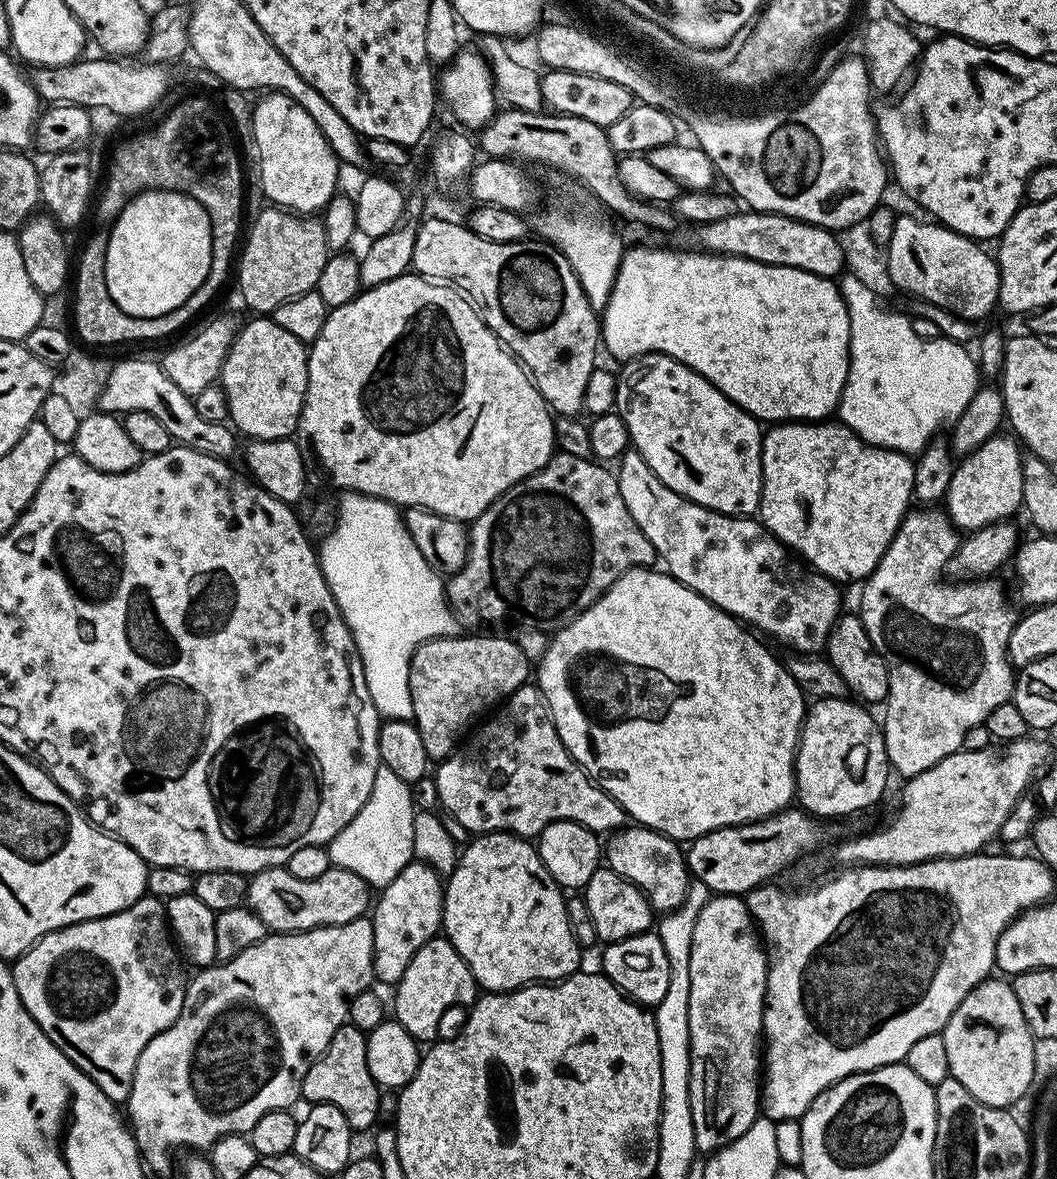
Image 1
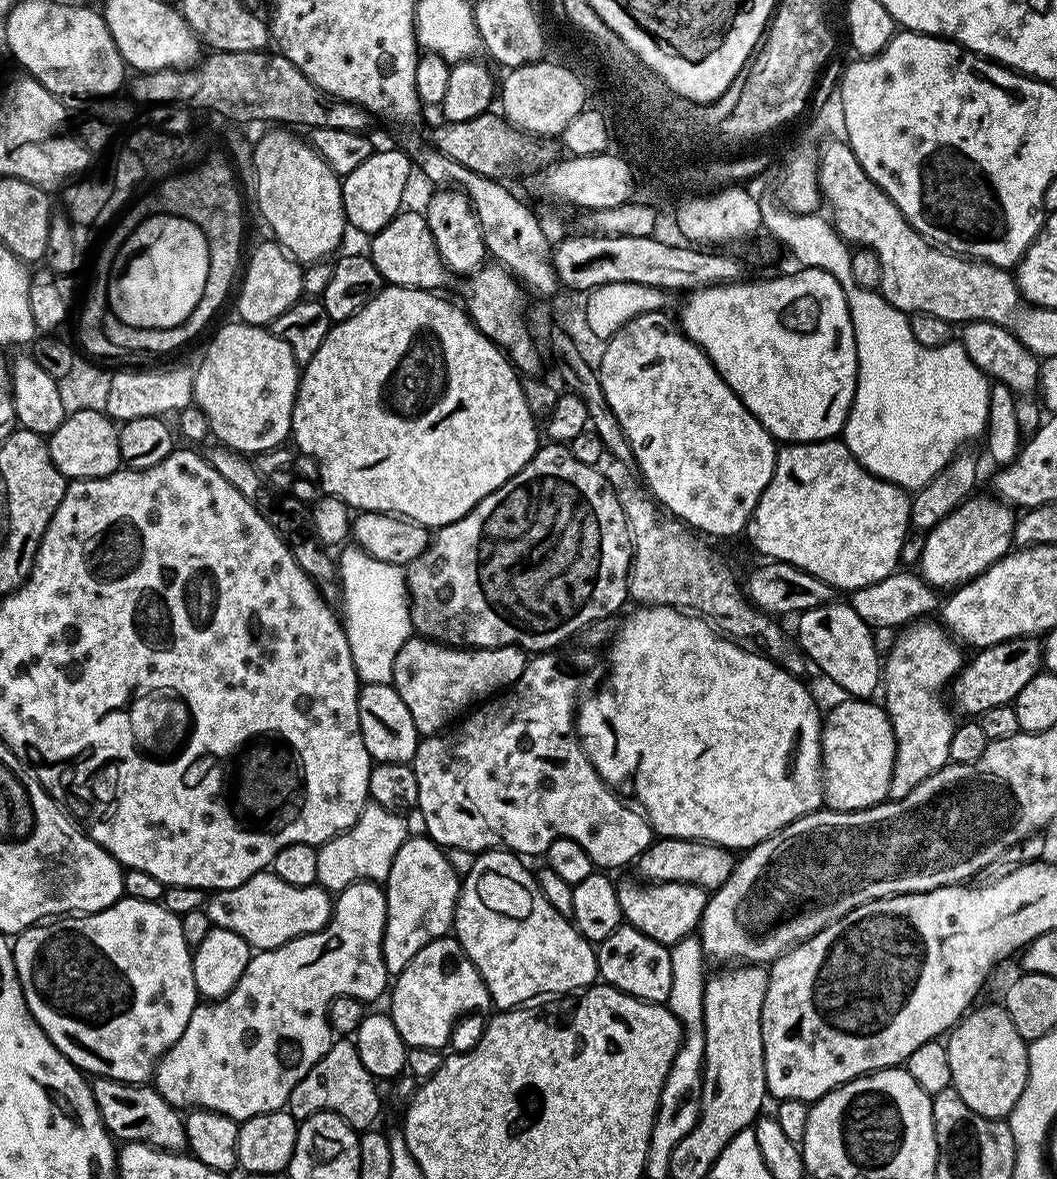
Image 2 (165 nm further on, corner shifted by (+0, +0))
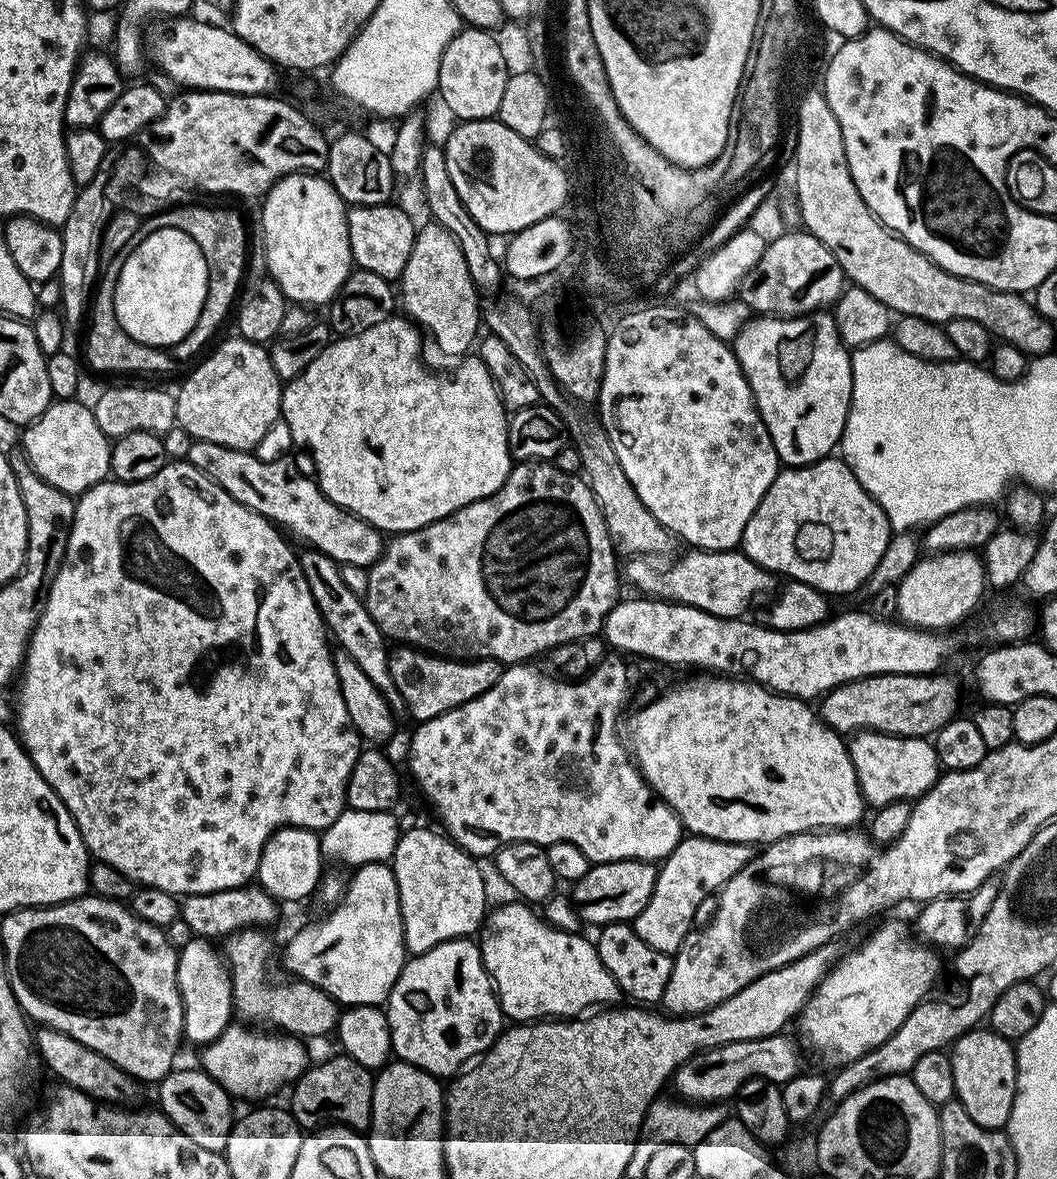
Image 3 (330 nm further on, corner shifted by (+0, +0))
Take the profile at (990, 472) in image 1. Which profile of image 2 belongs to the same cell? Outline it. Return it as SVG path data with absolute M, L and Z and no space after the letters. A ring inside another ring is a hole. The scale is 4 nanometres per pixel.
M973 494L962 501L925 535L925 549L922 550L918 572L937 590L955 590L961 584L967 584L991 564L1007 556L1013 547L1012 531L1016 525L1013 509L999 498L980 495Z

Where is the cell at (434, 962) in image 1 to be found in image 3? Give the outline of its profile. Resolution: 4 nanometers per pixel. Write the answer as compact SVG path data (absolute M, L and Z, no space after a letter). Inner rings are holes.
M472 938L447 940L405 959L404 968L398 974L386 1001L386 1011L393 1053L403 1063L412 1064L437 1078L455 1077L469 1063L467 1060L471 1056L479 1057L487 1052L502 1031L500 1001L480 960L479 943Z

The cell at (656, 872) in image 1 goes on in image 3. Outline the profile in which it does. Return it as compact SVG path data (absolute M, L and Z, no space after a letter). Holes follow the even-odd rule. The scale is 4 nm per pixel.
M693 835L681 839L679 846L659 865L654 894L650 902L646 902L642 914L636 916L634 927L638 938L654 946L654 950L675 954L680 943L693 931L692 919L700 903L711 892L712 895L719 893L726 881L734 878L738 870L751 862L753 855L754 848L750 844L727 844L721 840Z

